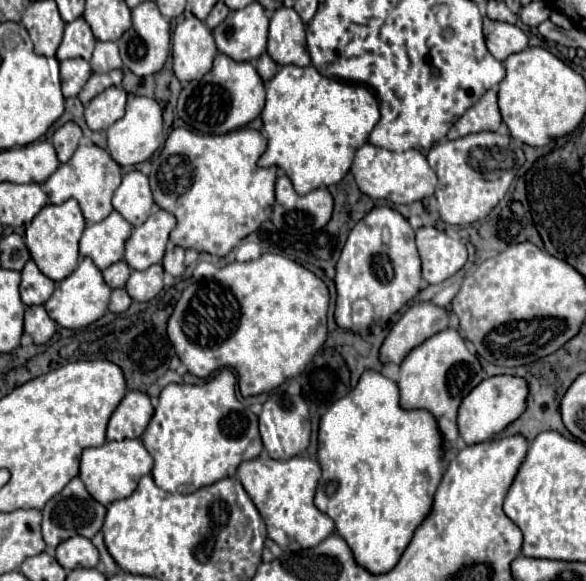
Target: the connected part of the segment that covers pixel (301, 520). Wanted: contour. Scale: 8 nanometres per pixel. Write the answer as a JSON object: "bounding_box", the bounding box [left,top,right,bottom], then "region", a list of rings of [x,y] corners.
{"bounding_box":[237,456,333,552],"region":[[[293,456],[289,460],[253,458],[241,462],[241,466],[237,468],[237,478],[241,480],[245,492],[263,516],[269,538],[279,544],[281,550],[297,552],[313,548],[329,534],[333,534],[333,520],[321,510],[317,510],[313,504],[317,480],[321,478],[321,468],[317,460],[311,460],[307,456]]]}

